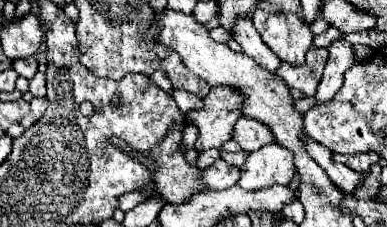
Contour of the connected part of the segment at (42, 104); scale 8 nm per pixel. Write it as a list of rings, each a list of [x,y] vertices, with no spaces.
[[[43,97],[43,99],[33,99],[29,105],[31,105],[29,113],[19,121],[25,129],[29,129],[29,127],[45,113],[45,109],[47,109],[47,97]]]

